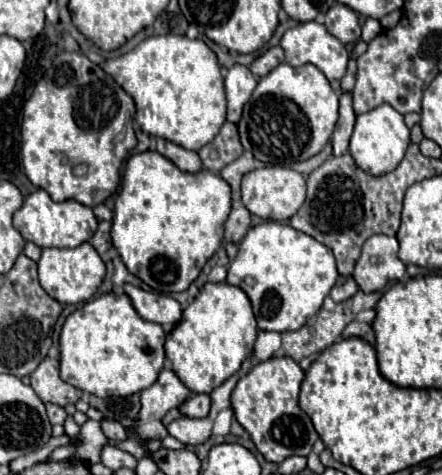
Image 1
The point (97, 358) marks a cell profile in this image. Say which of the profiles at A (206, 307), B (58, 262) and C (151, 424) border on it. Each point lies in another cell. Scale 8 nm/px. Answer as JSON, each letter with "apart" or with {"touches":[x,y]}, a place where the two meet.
{"A":{"touches":[164,348]},"B":{"touches":[89,299]},"C":{"touches":[154,380]}}

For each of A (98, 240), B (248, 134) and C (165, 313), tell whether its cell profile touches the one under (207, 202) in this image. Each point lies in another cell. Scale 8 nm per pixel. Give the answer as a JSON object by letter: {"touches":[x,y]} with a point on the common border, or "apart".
{"A":{"touches":[110,236]},"B":"apart","C":{"touches":[160,293]}}

